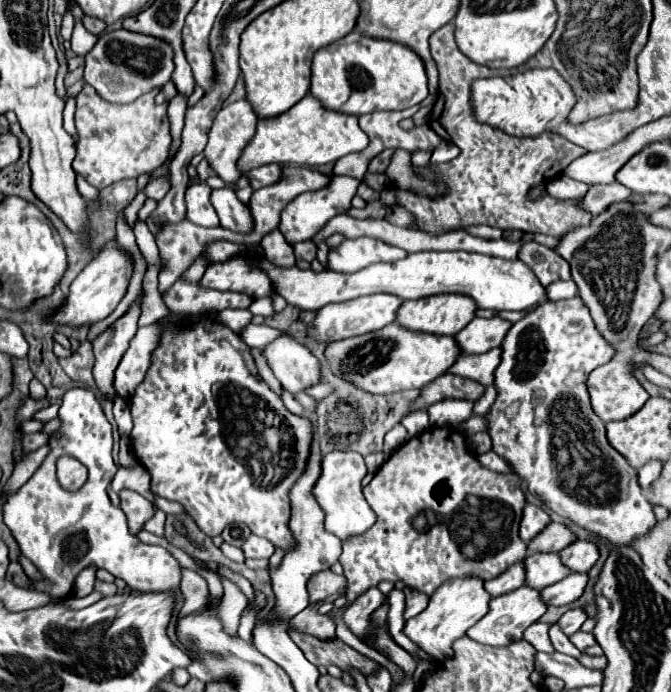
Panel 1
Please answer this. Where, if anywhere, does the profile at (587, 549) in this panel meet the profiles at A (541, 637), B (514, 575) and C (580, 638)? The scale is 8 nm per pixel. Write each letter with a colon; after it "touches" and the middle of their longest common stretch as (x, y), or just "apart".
A: apart
B: apart
C: apart

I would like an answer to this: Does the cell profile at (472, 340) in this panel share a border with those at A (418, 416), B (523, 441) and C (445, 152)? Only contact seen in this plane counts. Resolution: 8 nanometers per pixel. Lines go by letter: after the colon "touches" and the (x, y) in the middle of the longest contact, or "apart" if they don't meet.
A: apart
B: touches (506, 334)
C: apart

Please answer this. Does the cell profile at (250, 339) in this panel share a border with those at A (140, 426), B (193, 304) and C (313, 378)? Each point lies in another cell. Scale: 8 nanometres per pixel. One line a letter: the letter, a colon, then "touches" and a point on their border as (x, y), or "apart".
A: touches (244, 341)
B: apart
C: touches (274, 339)

